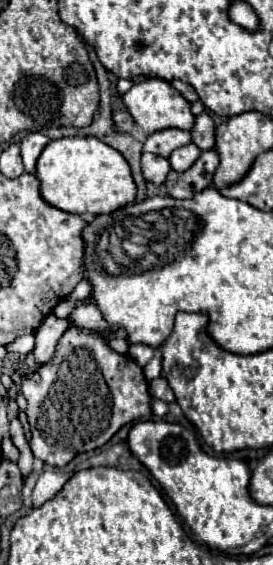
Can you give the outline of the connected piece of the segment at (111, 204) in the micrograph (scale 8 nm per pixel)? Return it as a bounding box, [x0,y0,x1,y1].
[36,137,136,215]

